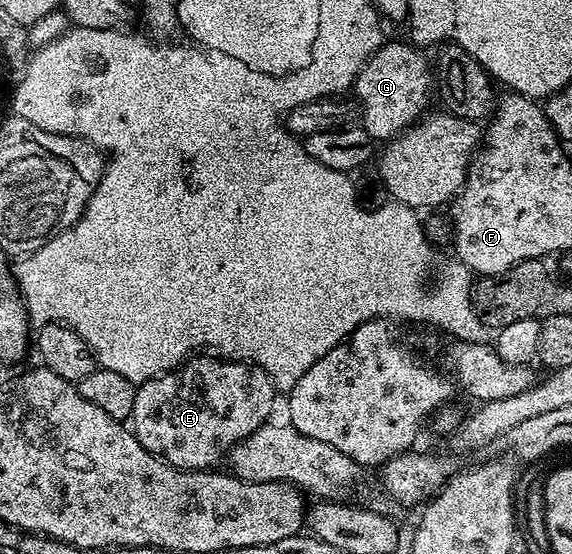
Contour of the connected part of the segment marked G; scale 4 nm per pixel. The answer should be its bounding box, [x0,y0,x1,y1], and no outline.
[354,40,434,140]

